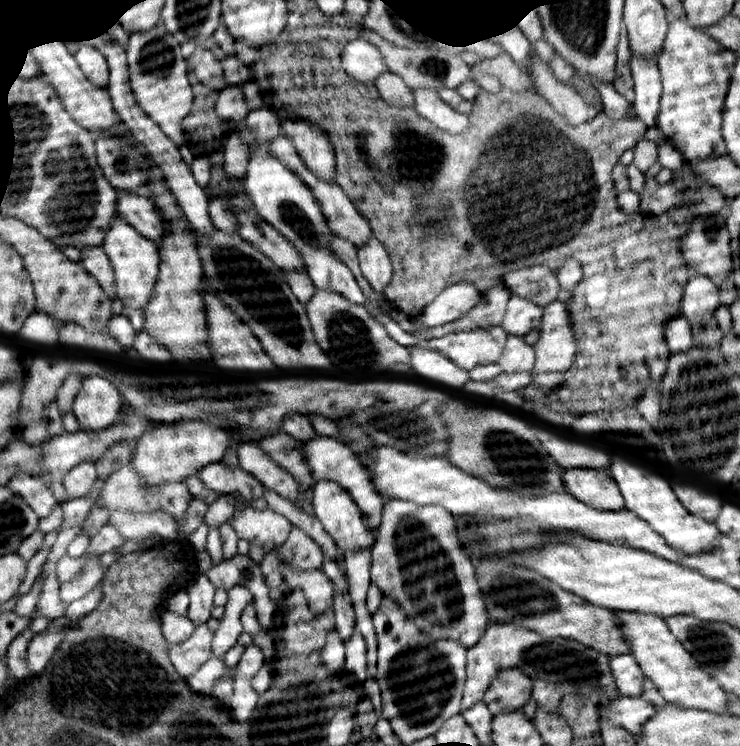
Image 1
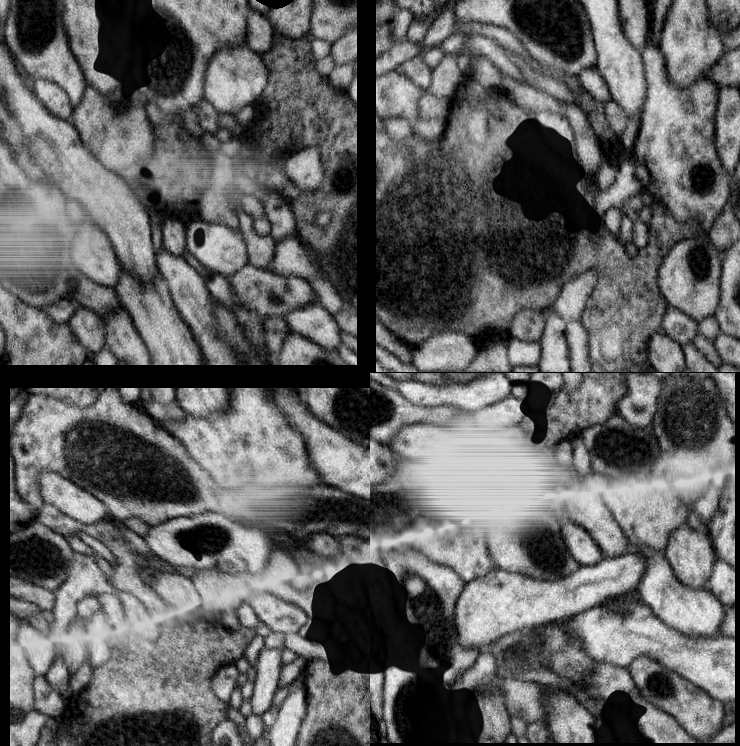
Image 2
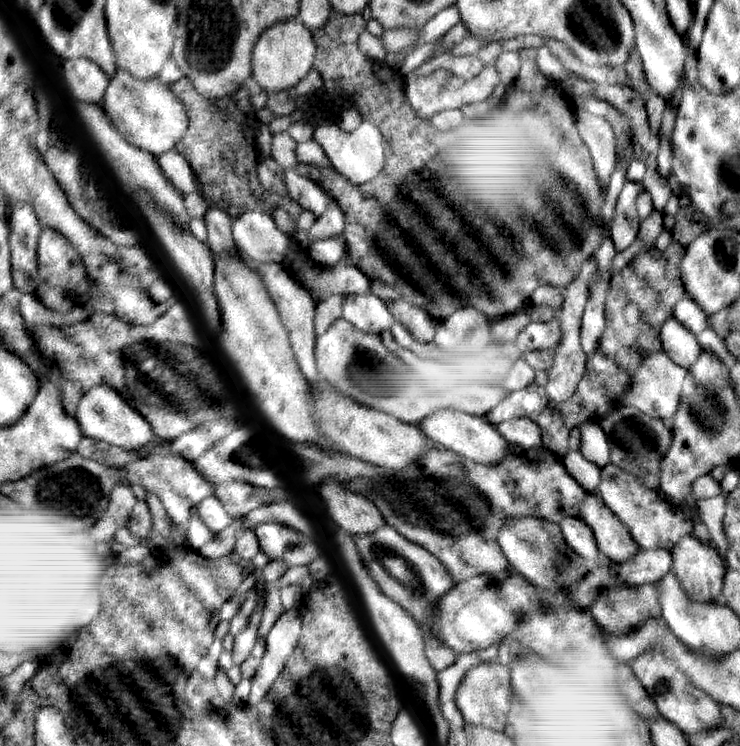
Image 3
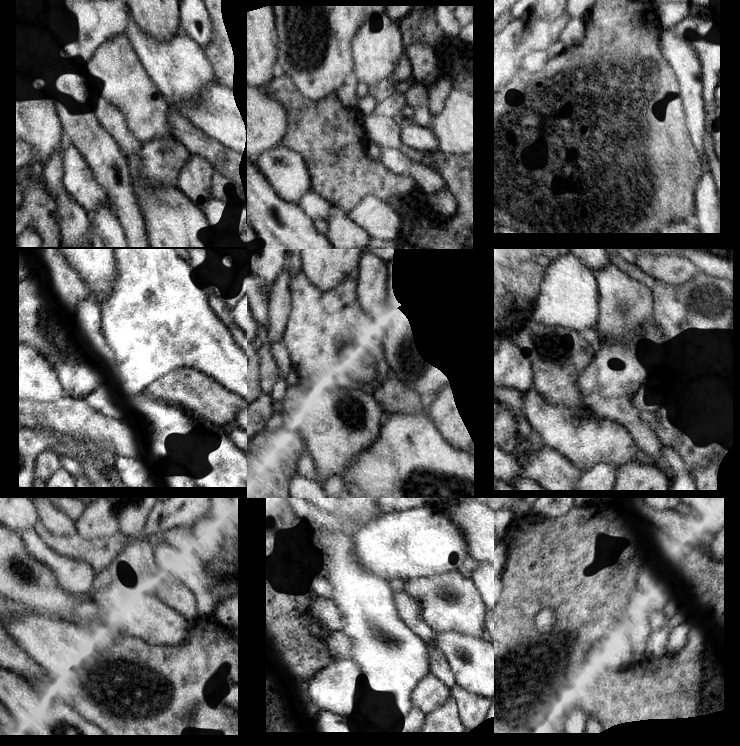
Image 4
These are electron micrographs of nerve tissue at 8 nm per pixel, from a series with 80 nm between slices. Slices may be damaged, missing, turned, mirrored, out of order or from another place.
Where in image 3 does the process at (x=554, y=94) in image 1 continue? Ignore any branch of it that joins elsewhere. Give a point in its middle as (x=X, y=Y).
(x=599, y=136)

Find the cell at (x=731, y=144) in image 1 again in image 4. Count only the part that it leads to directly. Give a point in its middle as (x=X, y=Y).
(x=373, y=275)

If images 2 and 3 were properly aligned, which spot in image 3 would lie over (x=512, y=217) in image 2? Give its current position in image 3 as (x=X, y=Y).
(x=541, y=201)

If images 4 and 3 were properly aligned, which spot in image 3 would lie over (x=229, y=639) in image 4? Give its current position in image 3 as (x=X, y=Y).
(x=569, y=472)

